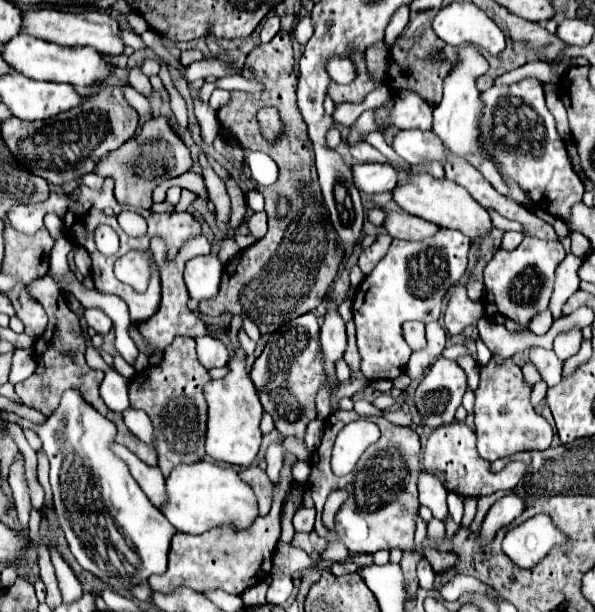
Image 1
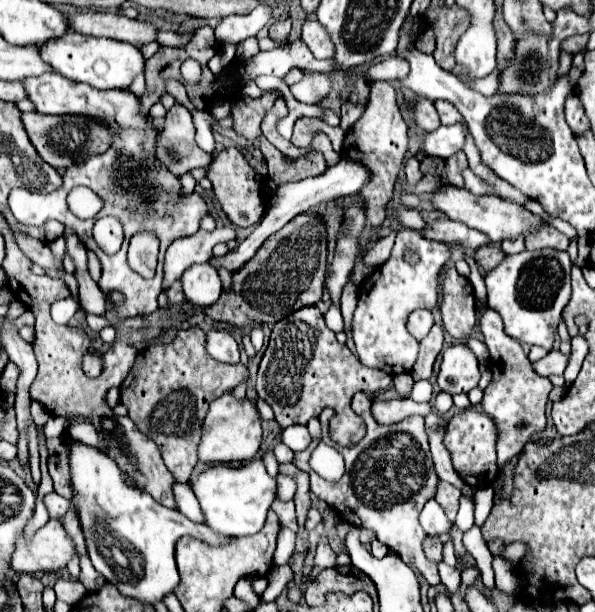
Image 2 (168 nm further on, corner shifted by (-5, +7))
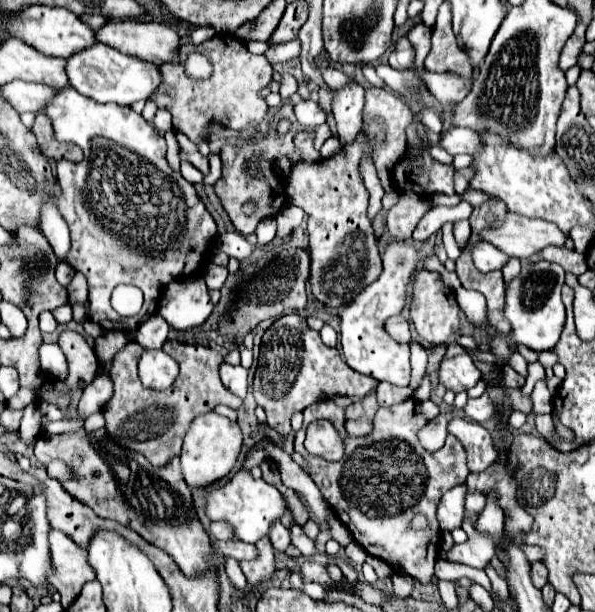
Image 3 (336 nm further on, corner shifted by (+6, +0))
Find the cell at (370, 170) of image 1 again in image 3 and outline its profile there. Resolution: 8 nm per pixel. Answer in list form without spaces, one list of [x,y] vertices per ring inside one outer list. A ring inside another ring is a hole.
[[[207,263],[203,279],[205,279],[205,283],[207,283],[209,289],[223,289],[227,275],[229,275],[227,267],[217,267],[215,263]]]

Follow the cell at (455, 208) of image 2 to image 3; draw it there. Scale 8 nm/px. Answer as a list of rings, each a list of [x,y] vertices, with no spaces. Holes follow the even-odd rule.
[[[509,213],[499,227],[487,227],[481,237],[517,259],[527,259],[549,245],[563,247],[567,239],[555,223],[527,219],[517,213]]]

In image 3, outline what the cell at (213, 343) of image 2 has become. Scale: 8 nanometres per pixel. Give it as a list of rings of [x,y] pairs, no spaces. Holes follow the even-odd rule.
[[[221,363],[221,381],[233,395],[245,399],[247,387],[249,387],[247,369],[243,369],[241,365],[233,367],[233,365],[227,365],[227,363]]]

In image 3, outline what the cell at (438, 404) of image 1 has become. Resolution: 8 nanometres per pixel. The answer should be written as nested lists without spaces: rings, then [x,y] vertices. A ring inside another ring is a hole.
[[[457,355],[453,359],[443,361],[439,367],[439,381],[455,393],[475,387],[479,379],[481,371],[475,367],[469,355]]]

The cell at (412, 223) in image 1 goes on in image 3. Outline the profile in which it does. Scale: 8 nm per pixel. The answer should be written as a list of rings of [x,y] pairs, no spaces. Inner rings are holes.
[[[481,241],[479,245],[475,245],[471,249],[471,253],[473,253],[473,261],[475,261],[477,269],[485,271],[485,273],[495,271],[495,269],[503,269],[507,265],[507,261],[509,261],[509,257],[501,249],[493,247],[487,241]]]

